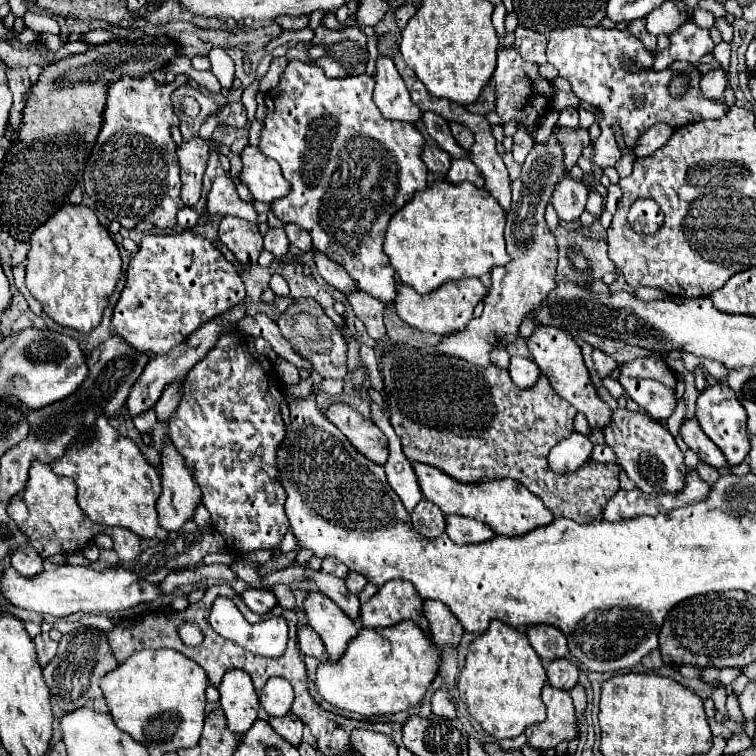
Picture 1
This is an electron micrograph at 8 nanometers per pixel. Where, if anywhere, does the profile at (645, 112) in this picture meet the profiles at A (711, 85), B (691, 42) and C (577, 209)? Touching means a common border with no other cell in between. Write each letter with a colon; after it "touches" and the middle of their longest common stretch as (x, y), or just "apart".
A: touches (706, 96)
B: touches (670, 64)
C: apart

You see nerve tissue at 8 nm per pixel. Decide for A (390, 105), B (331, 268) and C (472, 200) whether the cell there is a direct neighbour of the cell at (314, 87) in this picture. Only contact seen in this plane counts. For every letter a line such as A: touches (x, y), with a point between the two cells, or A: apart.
A: touches (379, 108)
B: touches (339, 264)
C: touches (386, 230)

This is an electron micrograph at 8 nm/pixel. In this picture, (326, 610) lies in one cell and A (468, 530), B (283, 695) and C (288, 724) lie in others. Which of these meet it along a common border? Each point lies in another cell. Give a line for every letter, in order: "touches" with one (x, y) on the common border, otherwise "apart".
A: apart
B: apart
C: apart

